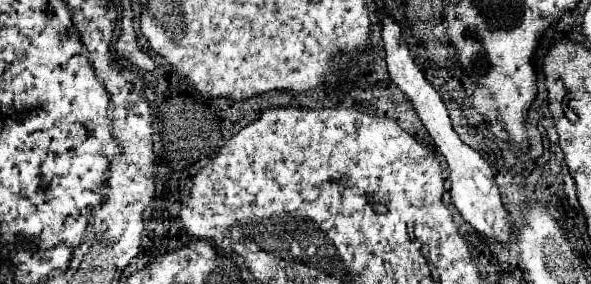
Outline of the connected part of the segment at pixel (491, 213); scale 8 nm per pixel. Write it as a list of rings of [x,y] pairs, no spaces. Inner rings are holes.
[[[381,17],[381,23],[383,23],[383,43],[385,43],[385,51],[387,51],[389,77],[405,93],[405,97],[411,101],[415,113],[419,115],[421,123],[429,131],[433,143],[443,153],[443,157],[447,161],[449,181],[451,181],[451,201],[453,201],[453,205],[457,207],[461,217],[469,225],[473,225],[479,233],[483,233],[483,235],[487,235],[491,239],[497,239],[497,241],[509,241],[513,225],[511,225],[511,221],[507,217],[507,211],[505,211],[505,207],[501,203],[499,189],[497,189],[497,183],[495,183],[495,175],[493,175],[489,163],[475,149],[461,143],[459,135],[453,131],[441,95],[425,81],[423,73],[415,67],[413,57],[411,57],[411,53],[407,49],[407,43],[401,39],[401,29],[395,23],[395,19]]]

